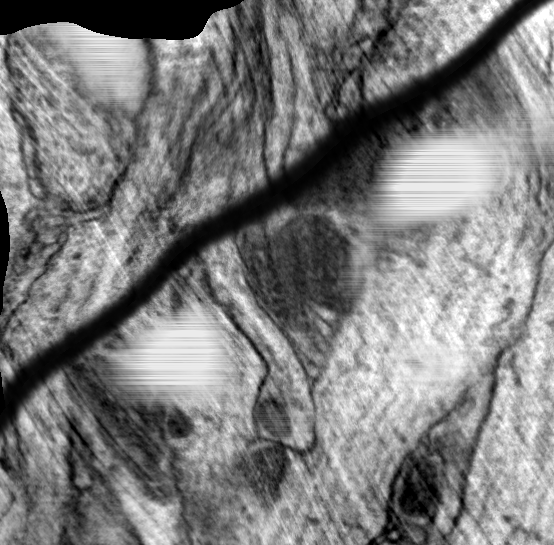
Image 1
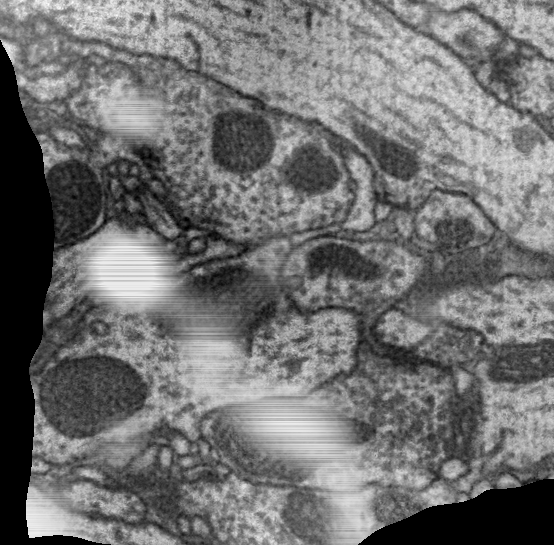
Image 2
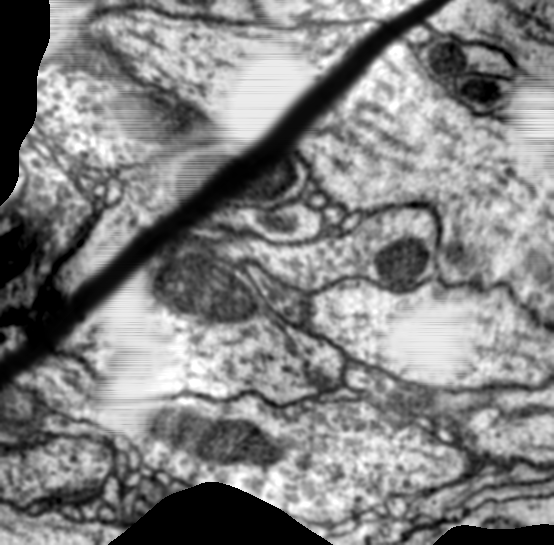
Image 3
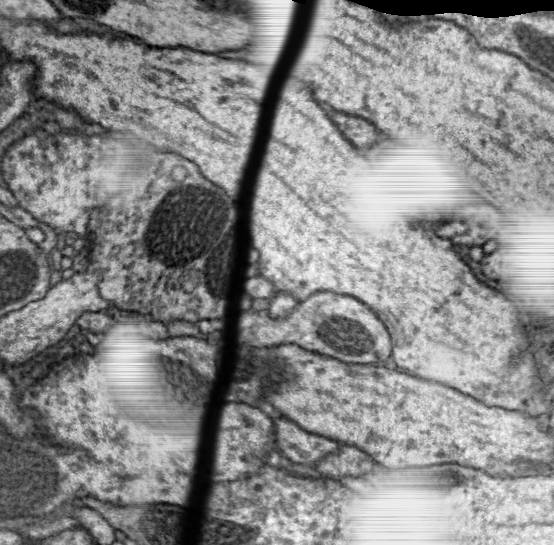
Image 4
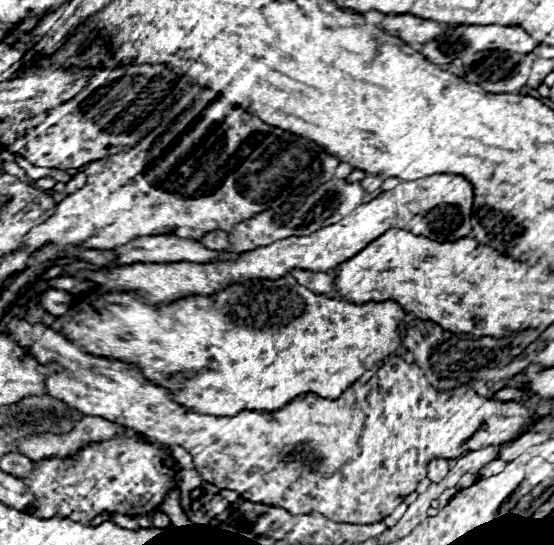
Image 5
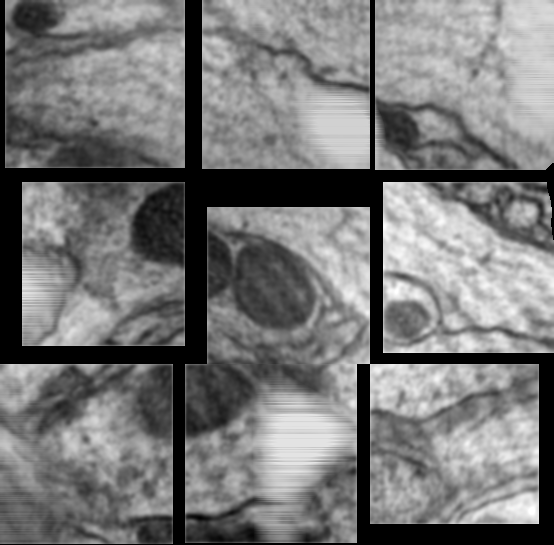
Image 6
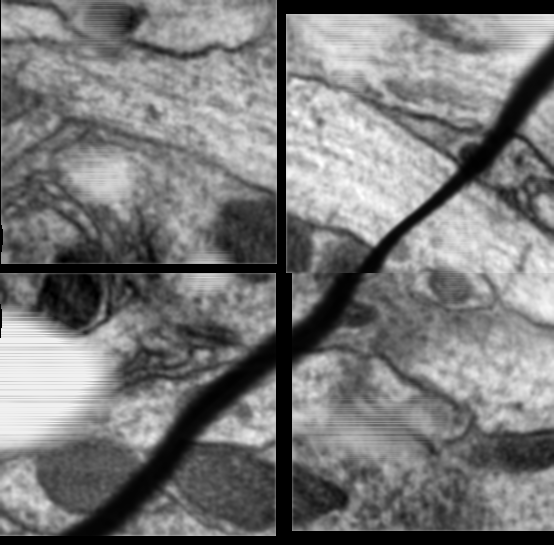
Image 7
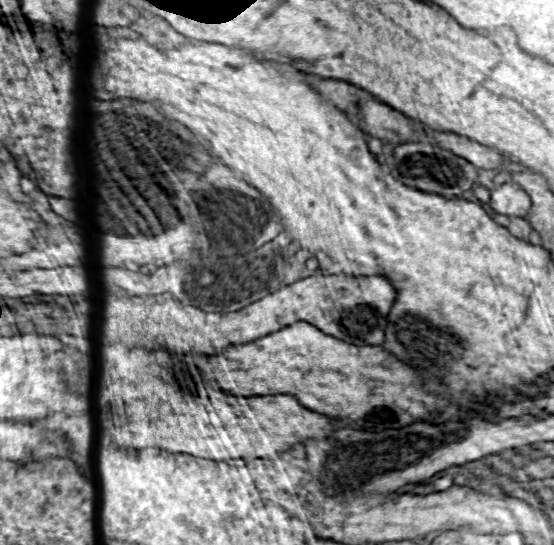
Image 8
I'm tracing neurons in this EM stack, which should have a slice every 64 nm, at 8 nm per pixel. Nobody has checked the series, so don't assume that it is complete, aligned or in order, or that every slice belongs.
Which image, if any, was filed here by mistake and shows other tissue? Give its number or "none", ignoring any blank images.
none

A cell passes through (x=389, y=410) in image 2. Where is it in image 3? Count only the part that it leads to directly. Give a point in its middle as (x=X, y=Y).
(x=323, y=461)

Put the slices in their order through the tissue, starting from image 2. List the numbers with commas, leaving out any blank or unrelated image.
2, 7, 4, 6, 3, 5, 1, 8

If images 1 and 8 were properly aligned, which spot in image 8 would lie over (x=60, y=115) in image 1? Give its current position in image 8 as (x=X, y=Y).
(x=12, y=513)

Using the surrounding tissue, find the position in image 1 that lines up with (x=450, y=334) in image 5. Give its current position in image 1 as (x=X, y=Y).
(x=156, y=396)

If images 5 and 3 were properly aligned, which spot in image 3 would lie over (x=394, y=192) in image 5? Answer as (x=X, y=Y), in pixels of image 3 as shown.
(x=359, y=228)

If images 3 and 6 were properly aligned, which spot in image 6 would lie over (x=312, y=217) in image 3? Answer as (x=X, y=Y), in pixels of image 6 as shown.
(x=339, y=332)

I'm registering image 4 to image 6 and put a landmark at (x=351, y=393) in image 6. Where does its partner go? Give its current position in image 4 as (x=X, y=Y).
(x=298, y=389)

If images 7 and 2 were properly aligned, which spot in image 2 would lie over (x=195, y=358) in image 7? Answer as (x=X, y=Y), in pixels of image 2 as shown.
(x=190, y=252)

